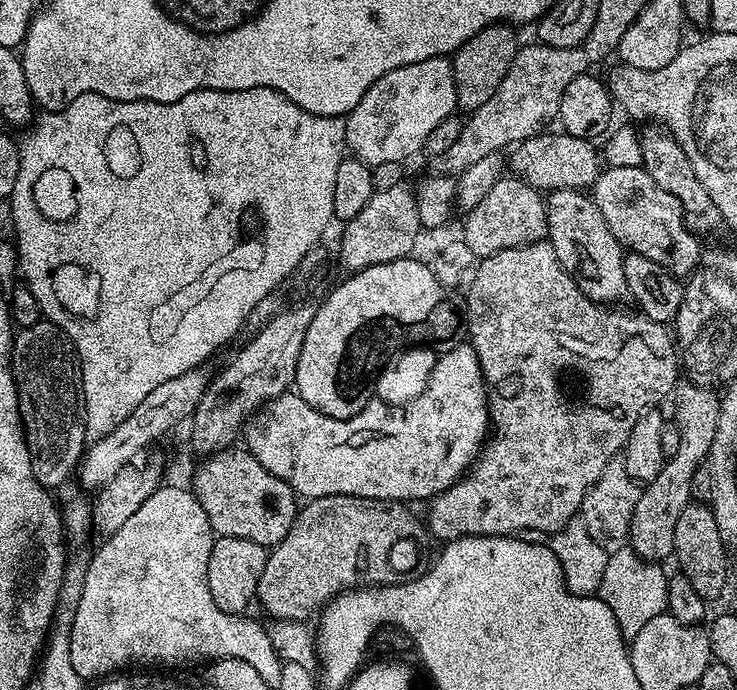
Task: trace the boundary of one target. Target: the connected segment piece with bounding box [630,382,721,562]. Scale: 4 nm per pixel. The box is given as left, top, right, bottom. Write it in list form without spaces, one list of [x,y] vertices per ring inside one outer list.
[[[691,382],[681,383],[675,389],[674,426],[681,435],[678,454],[674,454],[672,459],[665,459],[664,468],[656,480],[646,484],[632,515],[630,547],[644,561],[664,562],[667,556],[671,557],[676,551],[678,518],[681,517],[682,510],[686,510],[686,506],[693,503],[692,483],[696,480],[696,471],[699,468],[701,471],[702,465],[707,461],[708,451],[714,442],[714,430],[718,430],[721,397],[712,392],[715,391],[711,387]]]

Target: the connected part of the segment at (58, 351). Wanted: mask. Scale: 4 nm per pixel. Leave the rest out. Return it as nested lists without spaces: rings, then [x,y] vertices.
[[[41,322],[29,328],[21,328],[12,341],[12,377],[16,383],[20,421],[24,423],[24,440],[28,444],[34,478],[38,478],[43,488],[57,490],[71,476],[73,479],[86,452],[80,359],[76,356],[76,347],[54,324]]]

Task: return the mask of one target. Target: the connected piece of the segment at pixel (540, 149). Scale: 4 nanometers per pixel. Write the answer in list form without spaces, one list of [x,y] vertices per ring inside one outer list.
[[[563,130],[555,131],[535,134],[528,140],[521,140],[515,145],[511,149],[511,171],[513,168],[516,171],[513,173],[519,179],[545,193],[555,192],[557,188],[591,189],[592,183],[599,178],[602,171],[602,156],[598,148],[596,152],[597,145],[591,140],[583,140]]]

